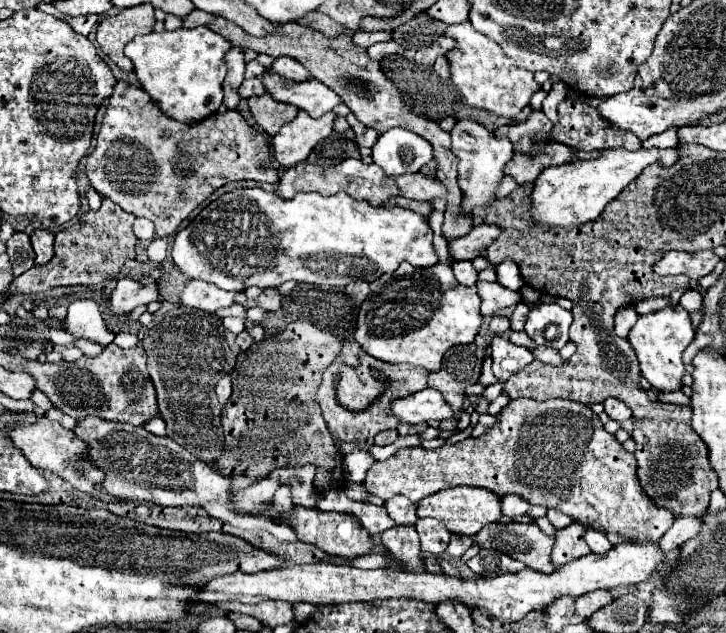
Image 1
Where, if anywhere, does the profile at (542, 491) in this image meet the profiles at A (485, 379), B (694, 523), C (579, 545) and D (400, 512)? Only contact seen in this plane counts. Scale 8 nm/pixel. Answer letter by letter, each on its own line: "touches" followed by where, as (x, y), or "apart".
A: apart
B: touches (667, 529)
C: touches (580, 523)
D: touches (404, 495)

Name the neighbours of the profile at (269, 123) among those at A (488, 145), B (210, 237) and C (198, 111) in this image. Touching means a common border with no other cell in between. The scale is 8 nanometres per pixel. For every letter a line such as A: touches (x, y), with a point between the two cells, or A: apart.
A: apart
B: apart
C: apart

